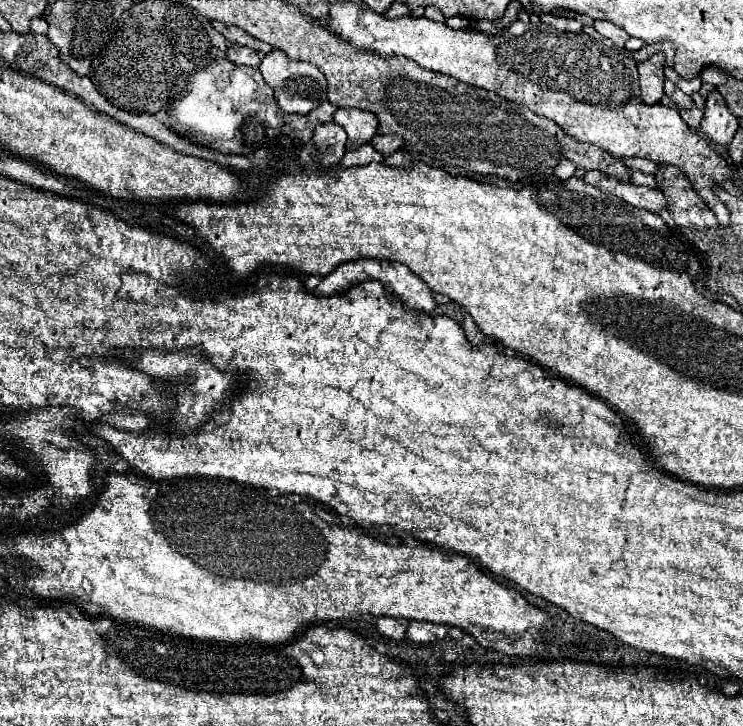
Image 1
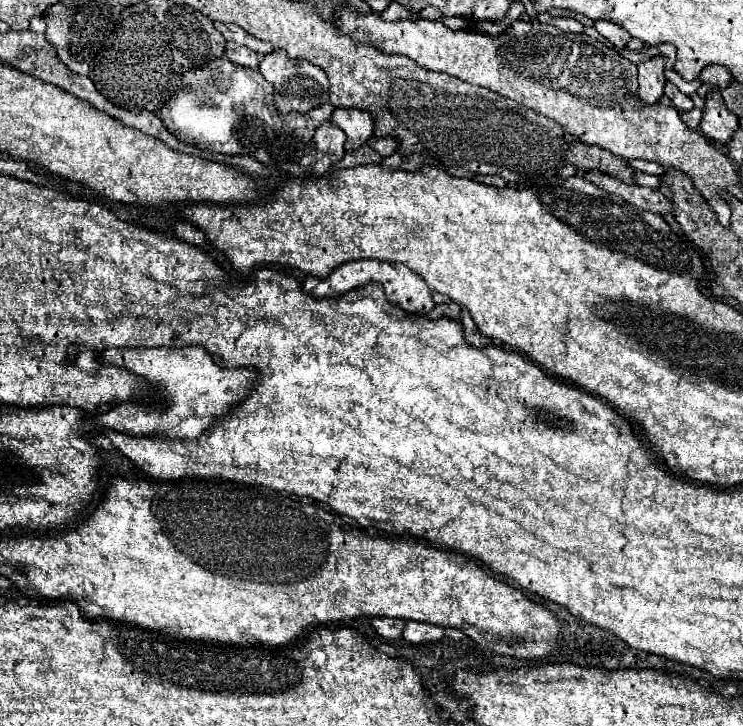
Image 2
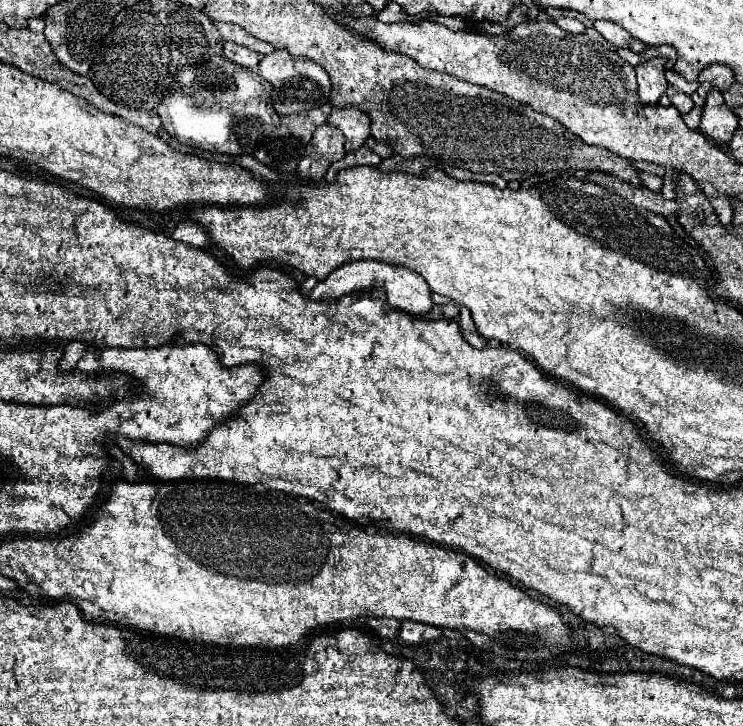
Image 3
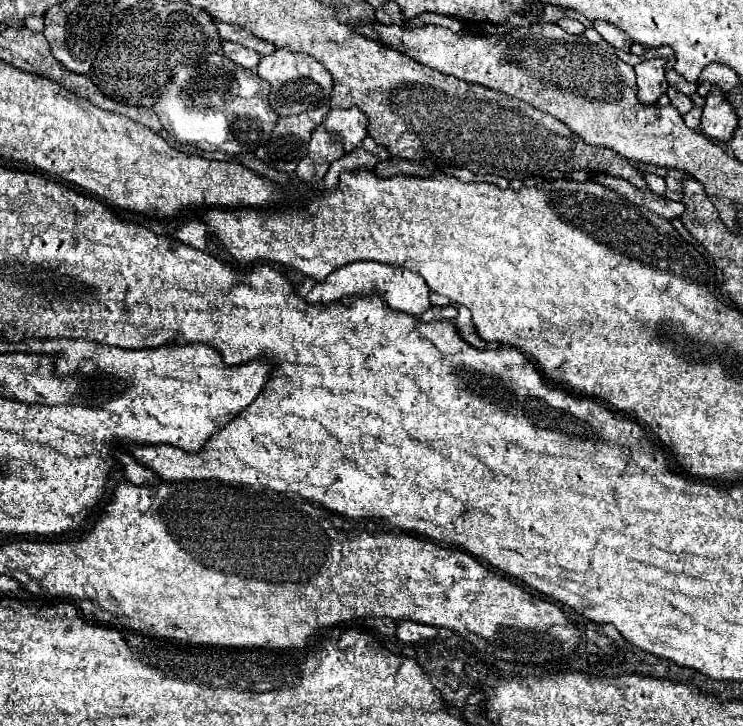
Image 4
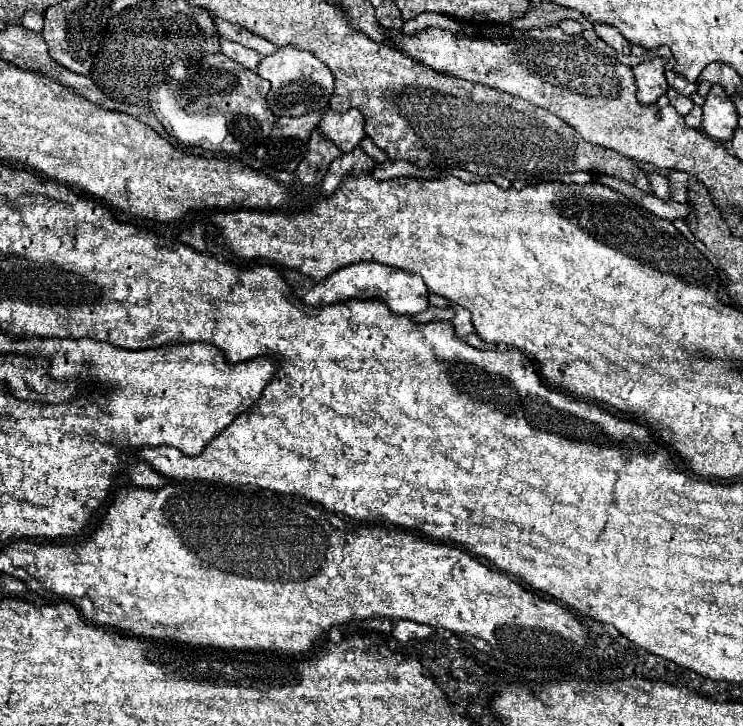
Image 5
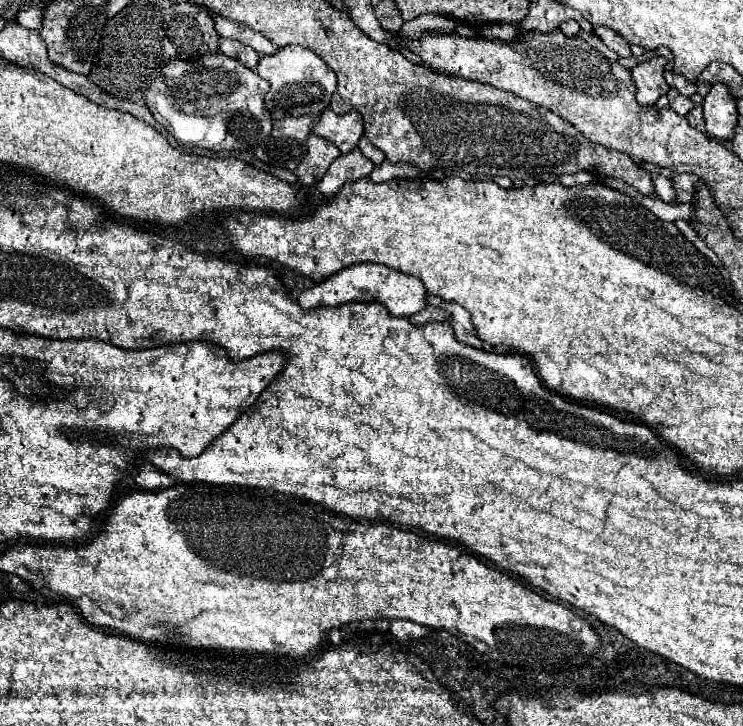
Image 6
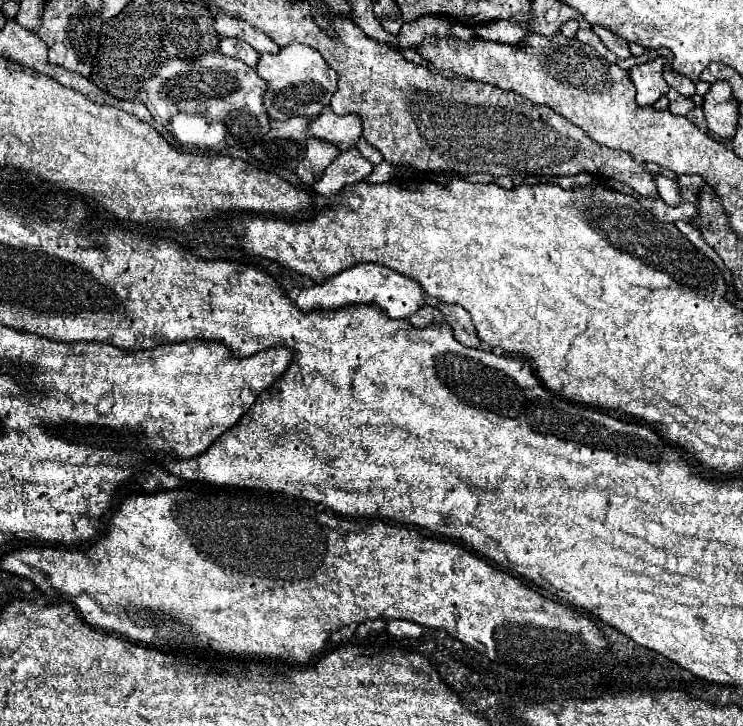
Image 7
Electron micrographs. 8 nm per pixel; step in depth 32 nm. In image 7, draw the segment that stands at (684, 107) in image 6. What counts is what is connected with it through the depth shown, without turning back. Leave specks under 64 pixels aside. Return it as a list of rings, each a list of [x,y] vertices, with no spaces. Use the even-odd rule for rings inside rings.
[[[670,88],[670,92],[666,94],[668,100],[670,100],[670,112],[676,114],[676,116],[686,116],[692,108],[694,108],[694,102],[682,94],[678,94],[674,88]]]

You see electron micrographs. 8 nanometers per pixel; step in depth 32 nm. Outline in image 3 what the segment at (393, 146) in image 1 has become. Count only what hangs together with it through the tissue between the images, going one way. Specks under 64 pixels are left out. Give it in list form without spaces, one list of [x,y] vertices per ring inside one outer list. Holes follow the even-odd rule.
[[[370,136],[366,142],[364,142],[364,146],[366,146],[366,148],[370,148],[372,152],[376,152],[376,154],[378,154],[382,160],[392,156],[392,150],[390,150],[390,146],[388,146],[386,142],[376,142],[372,136]]]

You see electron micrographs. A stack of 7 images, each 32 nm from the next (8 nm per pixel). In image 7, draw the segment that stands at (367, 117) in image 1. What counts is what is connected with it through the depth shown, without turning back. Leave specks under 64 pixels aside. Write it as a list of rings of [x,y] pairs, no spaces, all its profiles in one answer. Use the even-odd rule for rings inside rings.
[[[326,106],[318,118],[310,120],[306,136],[332,142],[344,152],[356,144],[360,134],[362,134],[362,124],[356,114],[338,116],[330,110],[330,106]]]

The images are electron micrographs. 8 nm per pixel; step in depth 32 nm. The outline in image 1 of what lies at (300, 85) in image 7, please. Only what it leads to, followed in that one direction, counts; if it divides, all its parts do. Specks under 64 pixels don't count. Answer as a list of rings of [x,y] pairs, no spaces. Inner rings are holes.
[[[272,50],[270,54],[266,54],[266,56],[262,58],[260,72],[262,72],[264,80],[274,88],[276,104],[280,106],[280,110],[282,110],[284,114],[290,114],[290,112],[308,114],[310,110],[318,108],[322,102],[328,100],[328,98],[326,98],[328,82],[326,82],[326,78],[322,76],[322,72],[320,72],[314,64],[294,62],[294,60],[288,60],[288,58],[284,56],[284,52]]]

